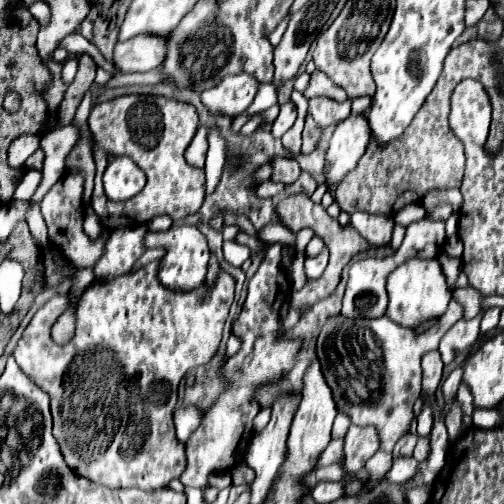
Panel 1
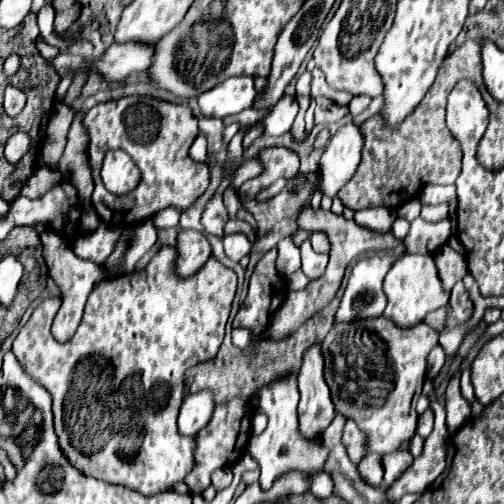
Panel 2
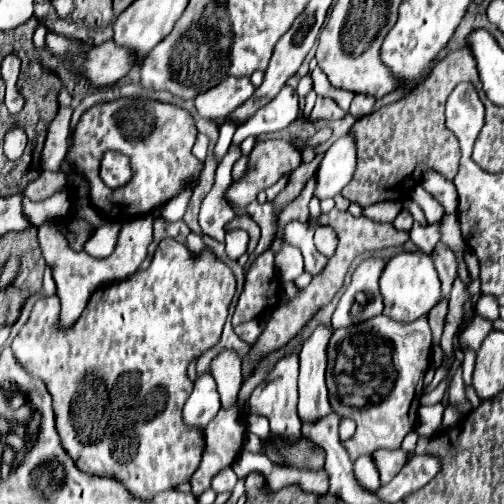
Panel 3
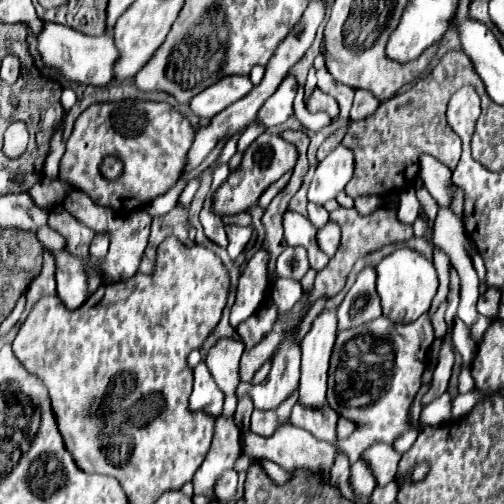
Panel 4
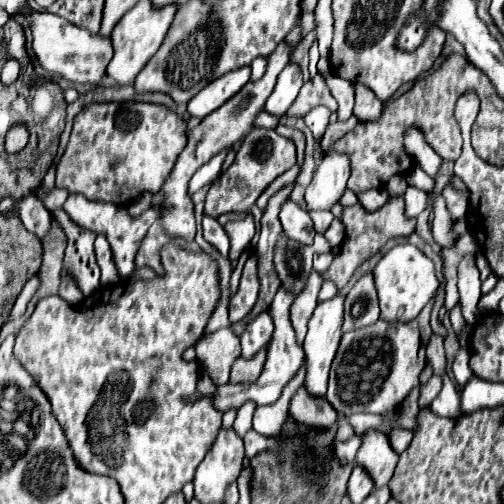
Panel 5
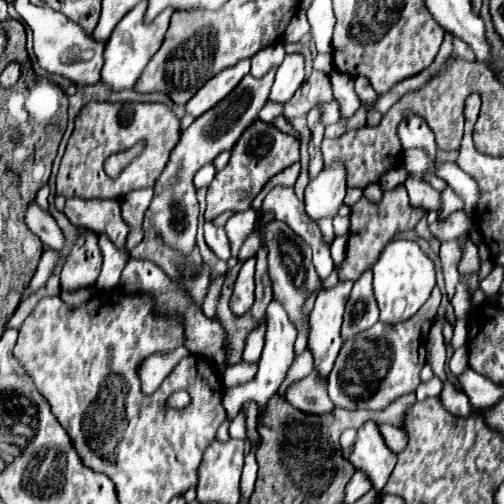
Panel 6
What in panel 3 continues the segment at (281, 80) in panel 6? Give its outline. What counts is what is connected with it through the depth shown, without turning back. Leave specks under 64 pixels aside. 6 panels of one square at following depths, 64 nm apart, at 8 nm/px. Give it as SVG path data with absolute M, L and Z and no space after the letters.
M284 86L278 96L262 106L250 120L240 124L234 132L232 146L238 146L246 136L260 136L266 132L278 132L286 128L298 116L298 96L292 86Z

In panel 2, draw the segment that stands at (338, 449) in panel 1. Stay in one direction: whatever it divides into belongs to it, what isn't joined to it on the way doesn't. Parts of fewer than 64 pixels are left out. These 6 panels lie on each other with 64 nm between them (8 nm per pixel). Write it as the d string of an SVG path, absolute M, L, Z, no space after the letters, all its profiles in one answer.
M294 370L286 372L274 382L260 386L252 398L256 398L256 412L262 412L268 416L266 430L260 436L252 436L250 448L248 448L252 458L260 464L260 486L268 490L282 472L320 470L324 466L324 460L328 458L328 450L320 444L308 442L298 430L297 406L300 394L296 386L296 372Z

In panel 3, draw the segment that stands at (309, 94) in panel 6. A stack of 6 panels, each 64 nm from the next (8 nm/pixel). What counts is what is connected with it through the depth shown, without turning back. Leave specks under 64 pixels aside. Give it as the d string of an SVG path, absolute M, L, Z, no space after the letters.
M318 96L316 104L312 108L312 114L310 114L312 120L316 120L316 118L336 120L336 118L342 118L342 116L344 116L344 110L332 98L324 98L324 96Z

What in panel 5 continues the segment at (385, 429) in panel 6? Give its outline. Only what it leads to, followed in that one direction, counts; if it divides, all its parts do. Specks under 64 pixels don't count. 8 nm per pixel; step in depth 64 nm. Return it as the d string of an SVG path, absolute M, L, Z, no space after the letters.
M396 428L388 434L388 440L390 440L390 446L400 454L400 452L404 452L404 448L408 448L408 444L412 440L412 432L404 430L404 428Z

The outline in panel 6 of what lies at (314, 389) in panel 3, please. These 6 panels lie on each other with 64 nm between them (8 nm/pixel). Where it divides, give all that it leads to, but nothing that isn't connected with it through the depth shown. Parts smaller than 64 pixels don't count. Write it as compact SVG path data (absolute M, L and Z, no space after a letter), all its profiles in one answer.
M340 280L332 288L322 288L316 296L316 302L310 314L308 348L314 354L316 372L320 376L328 376L338 356L338 350L342 348L340 326L342 326L344 304L350 296L352 286L354 286L352 280Z

